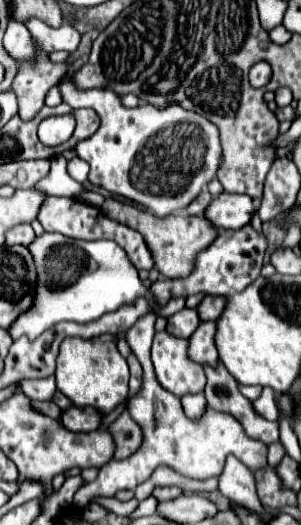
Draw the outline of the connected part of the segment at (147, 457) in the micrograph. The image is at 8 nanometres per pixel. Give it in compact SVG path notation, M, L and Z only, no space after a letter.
M149 313L149 315L143 315L125 333L131 351L137 355L137 359L143 367L143 385L141 385L139 393L133 399L129 399L127 409L129 409L131 417L141 425L145 441L135 455L131 455L129 459L123 459L123 461L107 463L105 467L99 469L99 475L95 481L83 483L79 487L79 491L75 493L75 501L73 501L73 505L79 509L85 509L93 501L93 497L113 497L121 489L133 491L159 465L169 465L177 473L181 473L185 477L193 477L193 479L219 477L223 471L223 465L225 465L225 457L229 453L235 455L239 461L243 461L251 471L257 471L267 465L267 445L247 437L241 423L237 423L237 419L233 419L231 415L225 415L221 411L213 411L213 409L207 409L207 413L199 419L189 419L183 413L183 407L181 407L181 401L177 399L177 395L169 395L169 391L159 387L159 383L155 379L153 365L151 365L151 357L149 357L151 341L155 335L153 325L155 325L155 315Z

